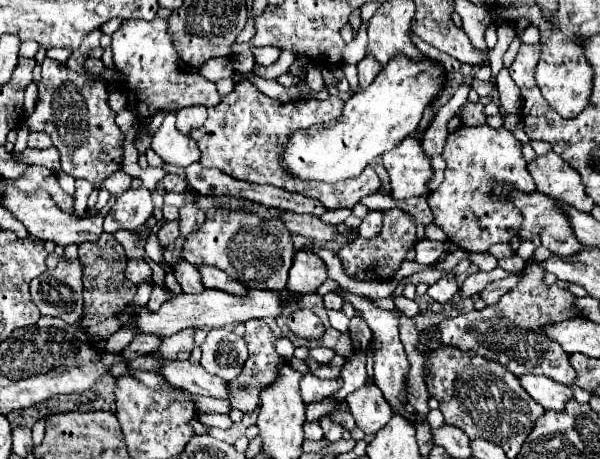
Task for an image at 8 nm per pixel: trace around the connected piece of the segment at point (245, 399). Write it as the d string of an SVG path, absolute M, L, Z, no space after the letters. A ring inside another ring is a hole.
M248 320L246 324L246 334L244 334L244 340L248 344L248 350L250 350L250 356L242 368L242 372L228 382L228 390L230 390L230 408L232 410L242 410L242 412L254 412L258 406L260 406L260 392L264 388L268 388L270 384L276 382L278 374L280 374L280 368L284 366L286 358L282 358L276 348L274 348L274 342L276 342L276 336L274 332L270 330L270 326L264 322L264 320Z

